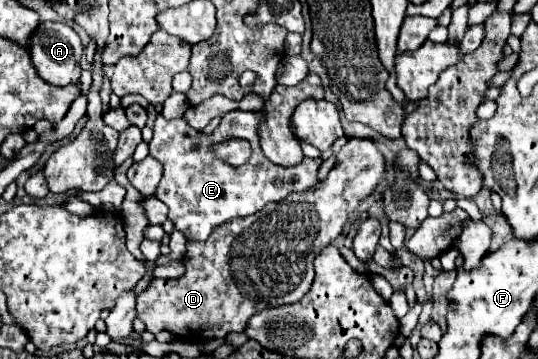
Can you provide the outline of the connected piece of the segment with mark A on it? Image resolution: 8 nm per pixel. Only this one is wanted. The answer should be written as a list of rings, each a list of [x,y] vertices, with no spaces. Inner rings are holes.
[[[44,21],[38,25],[38,29],[34,31],[32,41],[30,41],[30,57],[32,57],[32,63],[38,71],[38,75],[46,83],[56,85],[56,87],[66,87],[66,85],[78,83],[80,73],[82,73],[82,69],[80,69],[82,53],[84,53],[84,49],[82,49],[78,33],[66,23]]]

